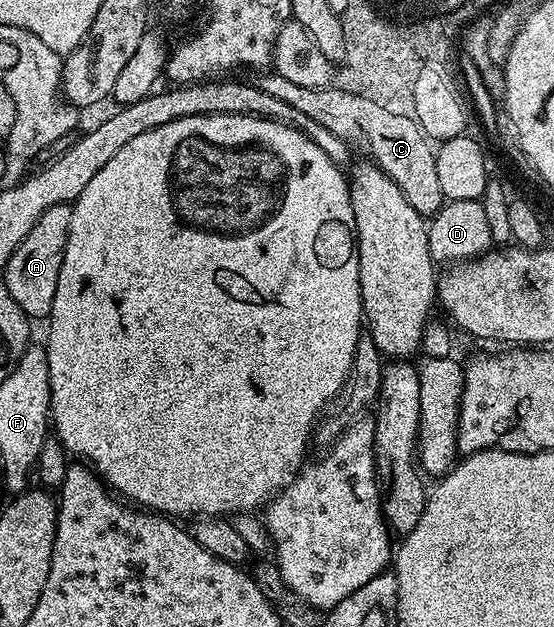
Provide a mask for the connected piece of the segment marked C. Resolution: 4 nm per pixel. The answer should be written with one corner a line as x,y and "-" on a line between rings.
269,69
261,74
265,73
266,75
255,79
256,86
262,87
267,93
271,93
271,97
276,97
279,101
287,101
287,105
311,117
313,121
323,125
323,129
331,129
331,133
335,133
340,139
346,141
361,139
362,145
369,150
368,158
382,167
387,177
391,177
391,181
399,185
399,189
403,189
403,197
407,197
409,204
420,215
426,217
436,215
443,202
439,189
439,172
435,170
437,153
434,144
422,131
416,119
399,113
390,113
380,105
375,105
375,101
367,101
367,97
356,95
344,86
341,88
337,87
338,85
330,85
309,89
287,81
287,77
278,75
276,70

